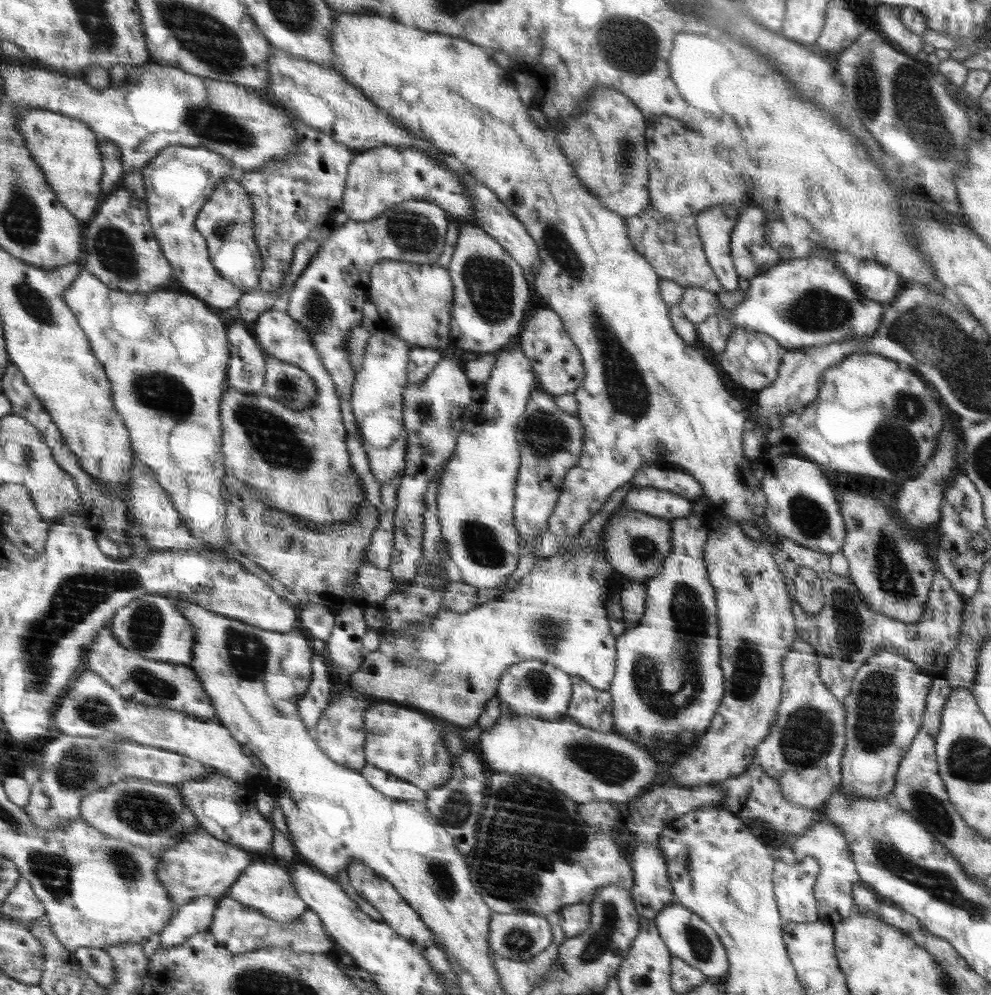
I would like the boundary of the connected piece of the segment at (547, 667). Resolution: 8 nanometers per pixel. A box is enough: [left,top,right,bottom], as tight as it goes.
[499,659,574,720]

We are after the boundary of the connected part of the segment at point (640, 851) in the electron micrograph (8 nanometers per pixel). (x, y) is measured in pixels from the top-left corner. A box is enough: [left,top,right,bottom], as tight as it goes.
[630,842,674,920]

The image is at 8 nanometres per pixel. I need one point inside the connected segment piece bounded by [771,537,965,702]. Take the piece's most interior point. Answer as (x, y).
(844, 633)

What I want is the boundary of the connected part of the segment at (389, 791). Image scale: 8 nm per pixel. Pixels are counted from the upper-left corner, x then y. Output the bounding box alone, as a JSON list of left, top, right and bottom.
[362,764,427,801]

